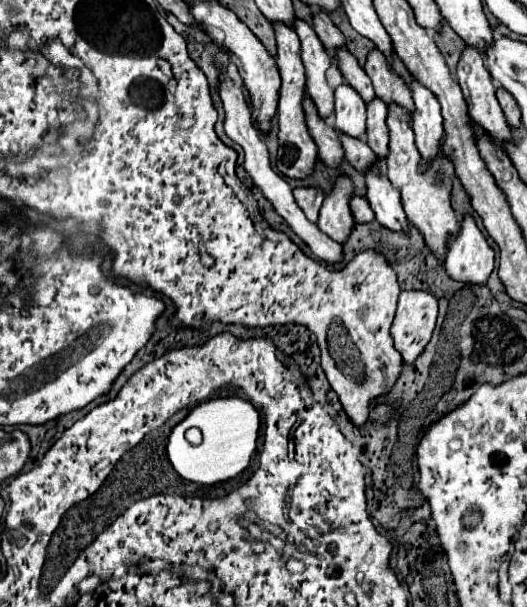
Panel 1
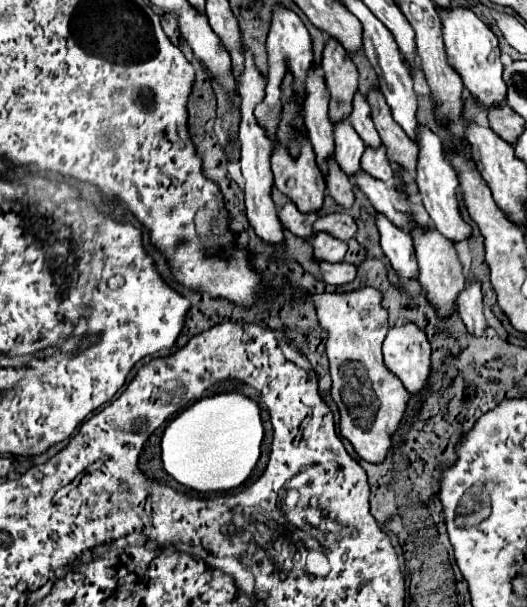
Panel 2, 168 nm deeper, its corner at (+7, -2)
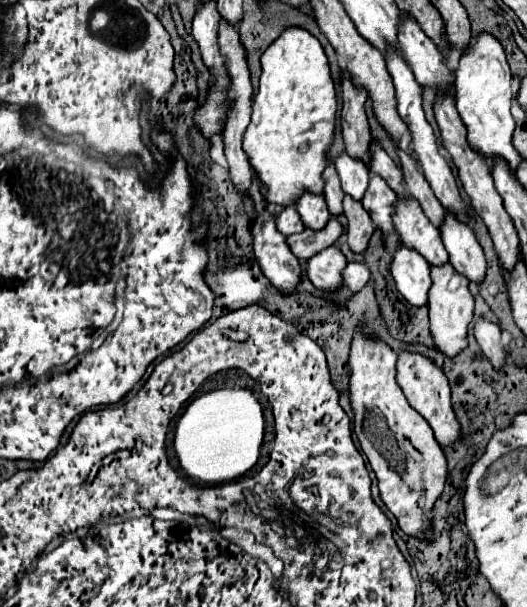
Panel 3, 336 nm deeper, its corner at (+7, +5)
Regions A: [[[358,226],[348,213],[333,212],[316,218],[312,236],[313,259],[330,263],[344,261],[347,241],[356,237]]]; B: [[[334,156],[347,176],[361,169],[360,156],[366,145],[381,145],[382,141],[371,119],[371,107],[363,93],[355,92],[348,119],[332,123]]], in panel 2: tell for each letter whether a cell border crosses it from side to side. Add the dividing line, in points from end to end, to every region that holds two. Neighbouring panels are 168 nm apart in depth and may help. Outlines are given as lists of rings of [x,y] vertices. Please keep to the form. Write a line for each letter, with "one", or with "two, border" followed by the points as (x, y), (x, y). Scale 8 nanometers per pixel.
A: two, border (314, 233), (320, 230), (328, 231), (345, 242)
B: two, border (348, 118), (348, 121), (365, 145)

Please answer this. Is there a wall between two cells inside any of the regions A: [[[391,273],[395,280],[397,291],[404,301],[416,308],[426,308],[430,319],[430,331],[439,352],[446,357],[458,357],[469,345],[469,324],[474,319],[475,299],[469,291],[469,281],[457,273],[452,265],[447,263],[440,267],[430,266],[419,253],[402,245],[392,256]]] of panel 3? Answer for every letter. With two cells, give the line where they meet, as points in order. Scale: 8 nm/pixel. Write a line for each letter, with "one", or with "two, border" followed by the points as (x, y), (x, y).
A: two, border (430, 266), (431, 283), (427, 294), (427, 308)

